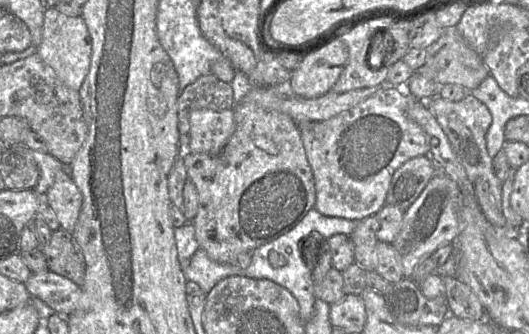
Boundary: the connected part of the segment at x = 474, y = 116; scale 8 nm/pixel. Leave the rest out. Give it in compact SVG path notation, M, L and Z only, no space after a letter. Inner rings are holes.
M470 93L460 101L450 101L436 96L429 100L426 106L447 136L455 156L464 167L470 181L473 183L477 178L485 179L496 206L501 209L502 182L493 172L492 158L486 147L486 133L492 121L488 108Z

